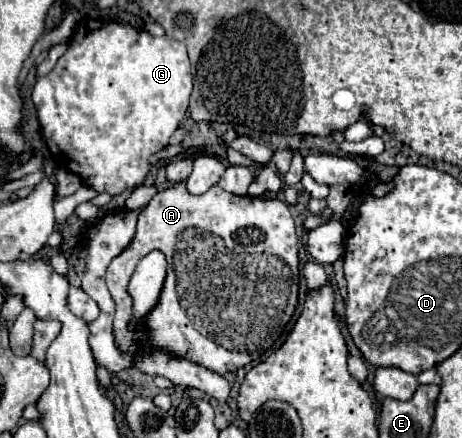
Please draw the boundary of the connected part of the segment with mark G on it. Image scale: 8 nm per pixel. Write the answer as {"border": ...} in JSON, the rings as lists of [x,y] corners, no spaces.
{"border":[[[90,20],[78,24],[68,42],[68,50],[58,58],[52,72],[36,80],[32,100],[38,108],[44,140],[52,156],[56,156],[56,162],[80,176],[92,190],[116,196],[126,188],[144,184],[150,170],[150,158],[168,146],[170,136],[188,110],[190,92],[192,72],[182,42],[168,36],[156,38],[126,22]]]}

